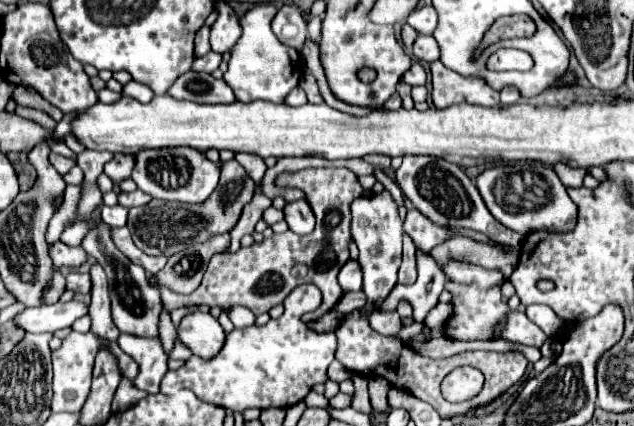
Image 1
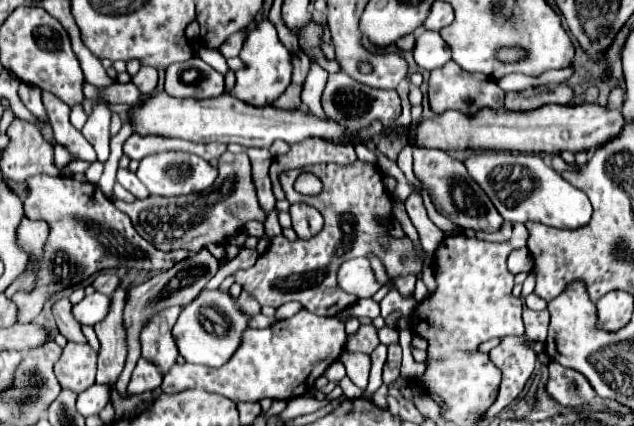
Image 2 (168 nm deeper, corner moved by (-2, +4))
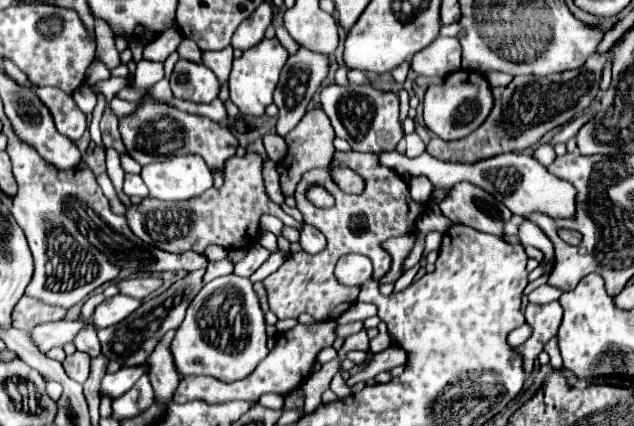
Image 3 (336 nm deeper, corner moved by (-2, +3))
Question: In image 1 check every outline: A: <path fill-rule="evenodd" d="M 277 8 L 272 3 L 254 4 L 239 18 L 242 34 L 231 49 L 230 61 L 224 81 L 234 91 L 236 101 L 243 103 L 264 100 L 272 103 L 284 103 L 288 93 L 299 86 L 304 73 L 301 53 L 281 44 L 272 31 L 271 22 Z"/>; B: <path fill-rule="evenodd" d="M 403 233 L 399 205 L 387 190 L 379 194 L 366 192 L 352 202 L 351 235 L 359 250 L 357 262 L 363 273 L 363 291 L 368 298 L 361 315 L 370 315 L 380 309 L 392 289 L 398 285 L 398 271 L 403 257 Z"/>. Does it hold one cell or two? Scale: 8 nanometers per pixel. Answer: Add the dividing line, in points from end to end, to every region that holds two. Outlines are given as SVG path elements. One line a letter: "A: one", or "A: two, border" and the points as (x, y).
A: one
B: one

